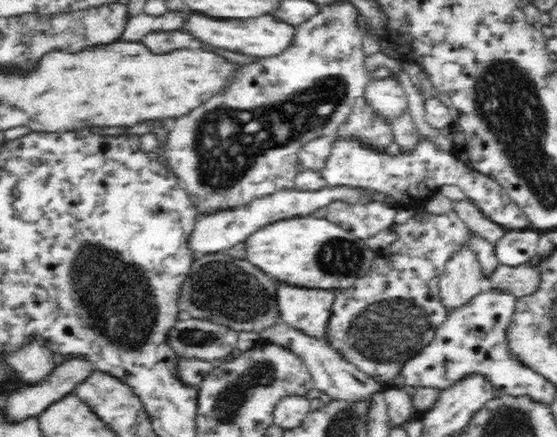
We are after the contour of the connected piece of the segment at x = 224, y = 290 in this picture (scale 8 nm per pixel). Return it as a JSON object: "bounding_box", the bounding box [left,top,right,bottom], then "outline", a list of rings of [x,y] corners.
{"bounding_box":[177,251,280,333],"outline":[[[224,251],[194,255],[178,290],[177,308],[185,317],[204,319],[238,332],[259,333],[280,321],[272,277],[246,258],[234,259]]]}

